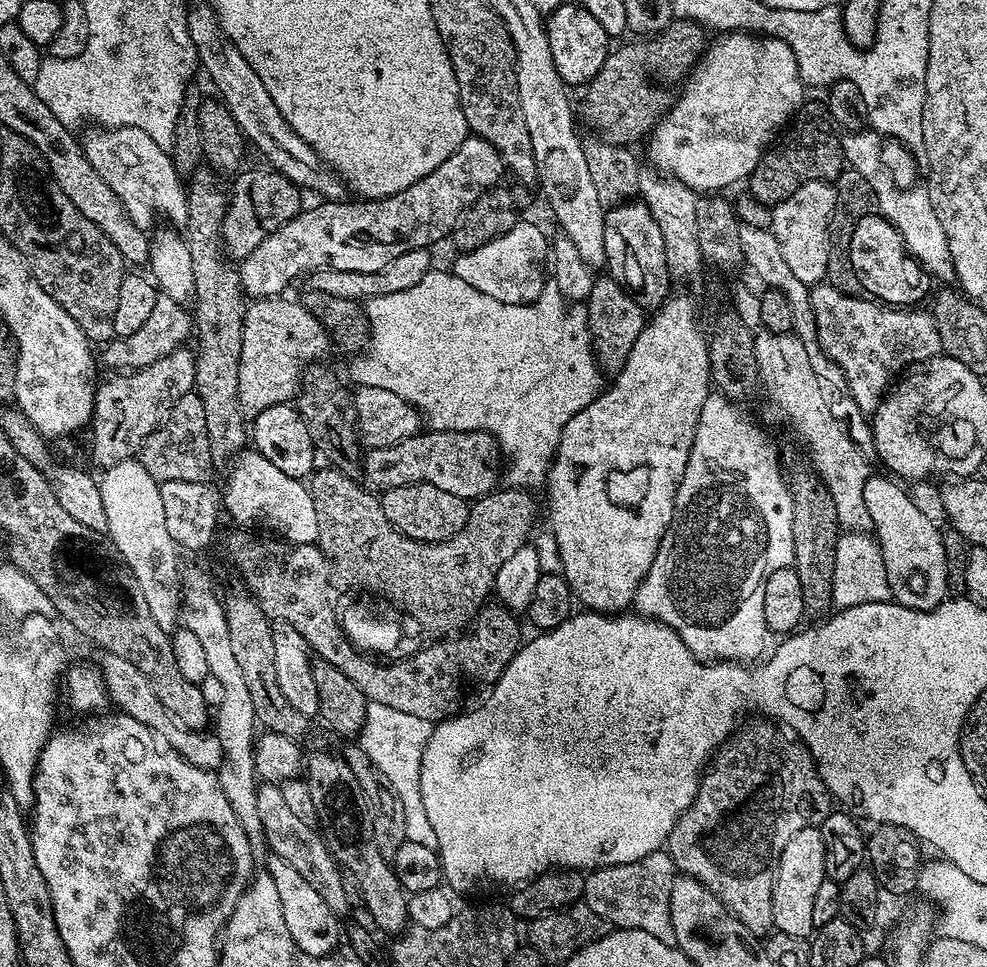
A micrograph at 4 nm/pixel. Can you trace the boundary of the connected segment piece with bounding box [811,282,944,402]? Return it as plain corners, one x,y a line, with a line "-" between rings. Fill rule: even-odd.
822,282
822,290
813,287
811,294
815,339
820,339
821,346
828,351
828,356
832,359
831,363
844,371
848,386
854,386
854,391
851,393
857,402
862,402
864,394
872,394
872,400
880,402
878,394
886,394
893,381
905,369
944,352
942,338
938,334
938,326
931,311
903,312
900,308
879,308
880,304
875,299
860,300
859,295
848,296
845,292
839,292
837,288
828,290
828,282

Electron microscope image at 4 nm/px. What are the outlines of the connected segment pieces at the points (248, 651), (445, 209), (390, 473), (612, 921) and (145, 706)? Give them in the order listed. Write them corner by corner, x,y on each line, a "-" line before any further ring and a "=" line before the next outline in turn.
241,590
228,597
225,595
222,603
230,630
230,647
234,650
238,666
242,666
242,678
246,678
246,690
250,690
250,702
254,702
257,721
269,732
277,732
299,741
300,736
307,734
310,720
286,700
286,694
278,684
278,674
274,668
272,620
262,610
256,597
247,591
=
469,134
465,136
462,146
458,146
458,150
454,150
454,154
450,154
450,158
442,162
442,166
438,166
438,170
426,174
426,178
414,182
414,186
398,194
385,196
375,202
360,202
364,204
320,202
324,204
318,205
313,212
301,211
300,215
290,222
271,229
260,241
260,245
250,255
243,257
238,271
244,295
248,298
276,298
287,293
284,291
291,280
296,280
299,276
307,277
317,270
382,270
386,262
394,262
394,258
406,254
406,250
431,249
432,244
446,239
447,236
449,239
455,233
456,226
465,212
474,202
478,202
478,198
497,187
501,183
500,175
505,175
505,172
504,159
500,157
500,151
490,146
490,142
486,142
482,137
=
421,430
415,436
406,438
402,443
385,448
368,448
363,453
364,480
369,489
383,494
398,486
411,484
433,484
438,490
450,490
450,494
458,494
458,498
475,502
488,495
497,487
496,476
502,472
502,453
496,439
489,432
433,432
=
661,850
626,864
628,868
623,868
621,864
611,864
612,872
603,872
601,868
591,869
585,875
588,877
582,880
583,903
609,925
634,930
648,928
646,934
654,934
658,942
675,945
674,926
670,922
670,890
677,870
671,856
=
101,651
99,656
98,671
104,680
104,689
108,691
109,701
113,705
116,703
120,707
117,709
123,715
134,718
142,722
142,726
154,730
166,742
170,742
170,746
174,746
174,750
178,750
178,754
182,754
186,762
199,768
219,769
224,758
219,736
215,734
207,736
207,731
191,729
190,726
186,726
184,722
173,717
170,710
166,710
166,707
159,702
157,695
151,689
150,682
142,676
142,670
138,670
133,663
126,662
125,658
116,657
113,653
105,651

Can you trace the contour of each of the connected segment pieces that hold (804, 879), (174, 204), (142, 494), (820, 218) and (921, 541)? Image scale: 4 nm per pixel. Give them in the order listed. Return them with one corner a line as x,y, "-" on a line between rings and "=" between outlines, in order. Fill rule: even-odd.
819,827
799,830
786,842
780,854
777,880
772,882
772,926
776,932
801,938
813,935
816,928
814,898
818,895
818,886
822,886
825,879
824,843
=
101,127
96,131
100,132
83,137
84,154
94,171
108,183
110,190
114,190
116,199
129,209
153,208
168,216
170,223
187,225
188,192
173,157
160,148
154,138
137,128
=
136,458
116,463
114,467
105,469
102,475
99,486
111,545
117,555
124,558
123,563
139,582
154,620
164,632
173,633
182,610
182,576
176,556
178,546
166,528
159,481
=
827,180
800,184
790,198
772,208
770,231
782,246
782,258
790,265
798,282
815,286
828,275
830,262
830,218
837,209
835,187
=
872,474
863,487
867,512
876,528
876,540
882,550
887,582
895,603
909,611
932,611
947,599
950,590
941,529
936,528
905,490
896,484
898,482
890,478

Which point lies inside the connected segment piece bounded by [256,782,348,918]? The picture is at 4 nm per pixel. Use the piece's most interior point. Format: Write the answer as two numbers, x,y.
291,838

